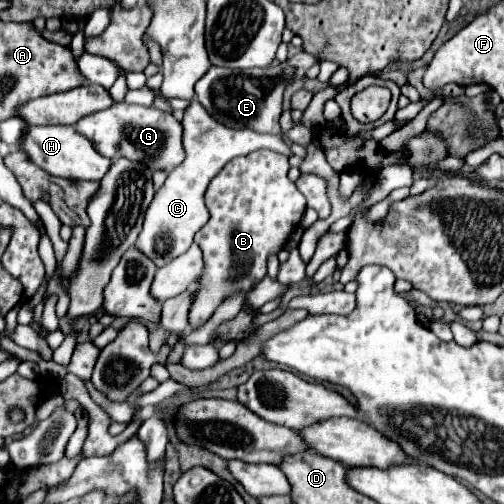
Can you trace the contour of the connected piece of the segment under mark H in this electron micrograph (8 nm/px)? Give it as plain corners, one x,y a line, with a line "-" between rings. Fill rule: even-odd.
28,126
20,140
20,150
26,152
28,160
52,176
62,176
70,180
100,180
108,172
108,158
100,156
84,136
76,136
70,126

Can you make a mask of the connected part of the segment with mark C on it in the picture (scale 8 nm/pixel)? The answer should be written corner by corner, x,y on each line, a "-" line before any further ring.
192,100
188,110
184,112
184,150
186,150
186,158
180,166
176,166
166,182
162,184
162,188
156,192
146,218
144,218
144,228
136,240
136,246
148,254
148,258
160,268
164,264
168,264
170,260
174,260
176,256
180,256
182,252
188,250
188,246
194,240
194,234
208,222
208,208
204,204
204,192
208,188
208,182
236,156
246,156
254,150
260,148
268,148
280,152
280,154
290,154
288,150
288,142
284,140
284,136
276,136
276,134
260,134
254,132
250,128
228,128
216,120
212,120
212,116
208,116
208,112
204,112
202,104
198,100

